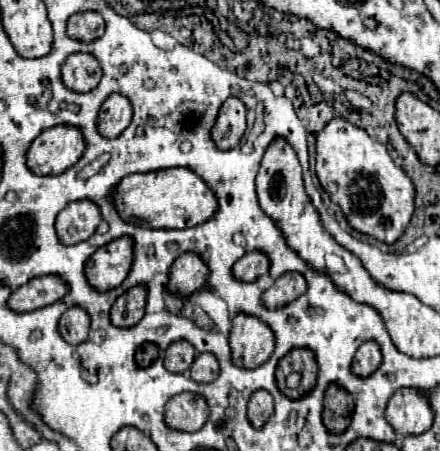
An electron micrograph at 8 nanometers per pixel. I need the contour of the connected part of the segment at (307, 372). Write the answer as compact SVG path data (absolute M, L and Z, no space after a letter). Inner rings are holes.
M292 349L286 353L276 367L276 385L278 389L288 397L288 399L300 399L306 393L310 393L316 385L316 375L318 375L318 365L316 357L310 349ZM296 371L302 375L298 389L288 389L286 387L286 377Z

